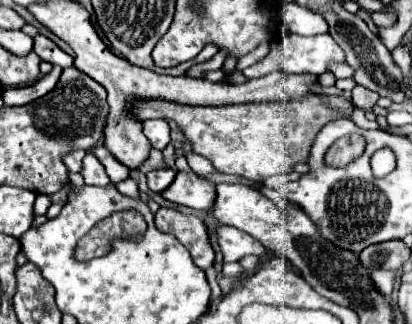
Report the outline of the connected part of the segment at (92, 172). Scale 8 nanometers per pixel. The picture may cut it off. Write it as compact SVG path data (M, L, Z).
M87 152L87 156L83 158L81 176L85 178L85 184L97 184L97 186L109 184L109 176L105 174L103 164L97 160L97 156L93 152Z

